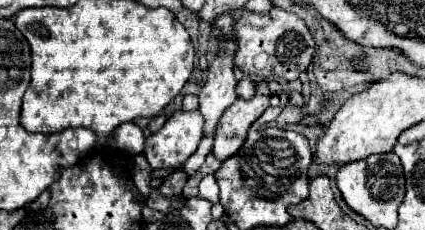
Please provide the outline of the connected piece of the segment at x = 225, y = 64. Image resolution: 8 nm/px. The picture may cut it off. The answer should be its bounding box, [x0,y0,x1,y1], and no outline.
[199,43,237,137]

